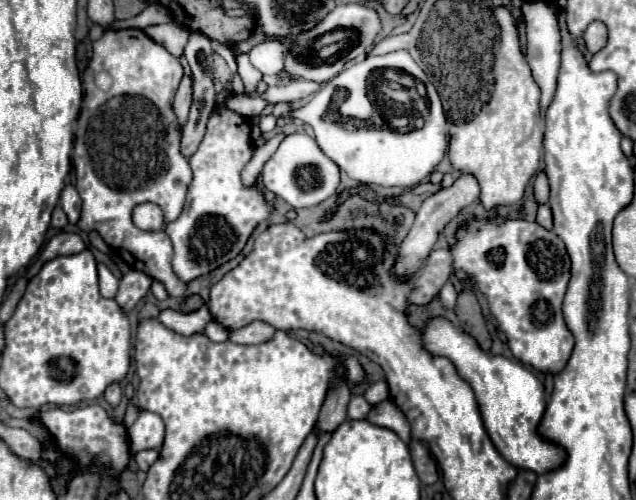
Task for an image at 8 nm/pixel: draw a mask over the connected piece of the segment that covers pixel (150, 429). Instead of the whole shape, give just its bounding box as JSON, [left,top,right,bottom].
[127,411,165,453]

